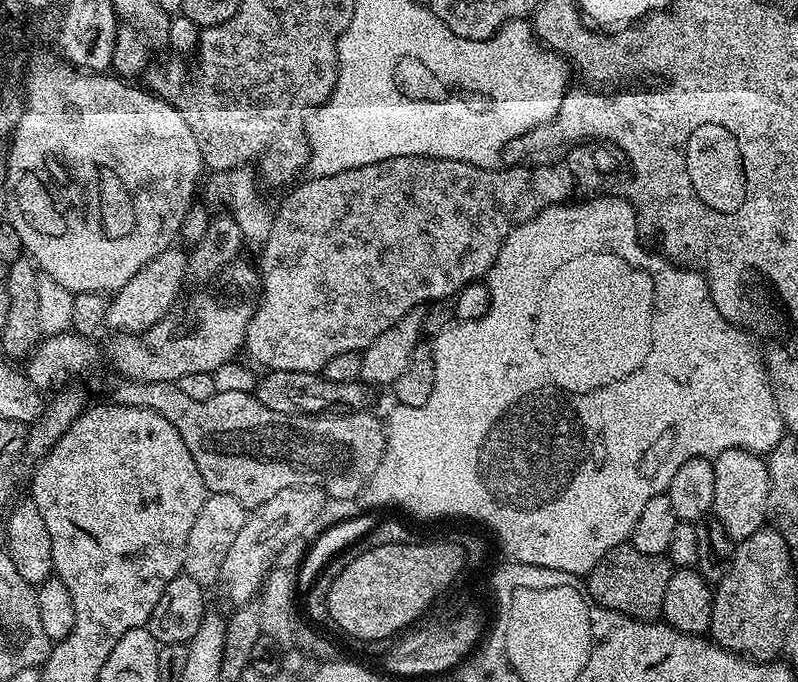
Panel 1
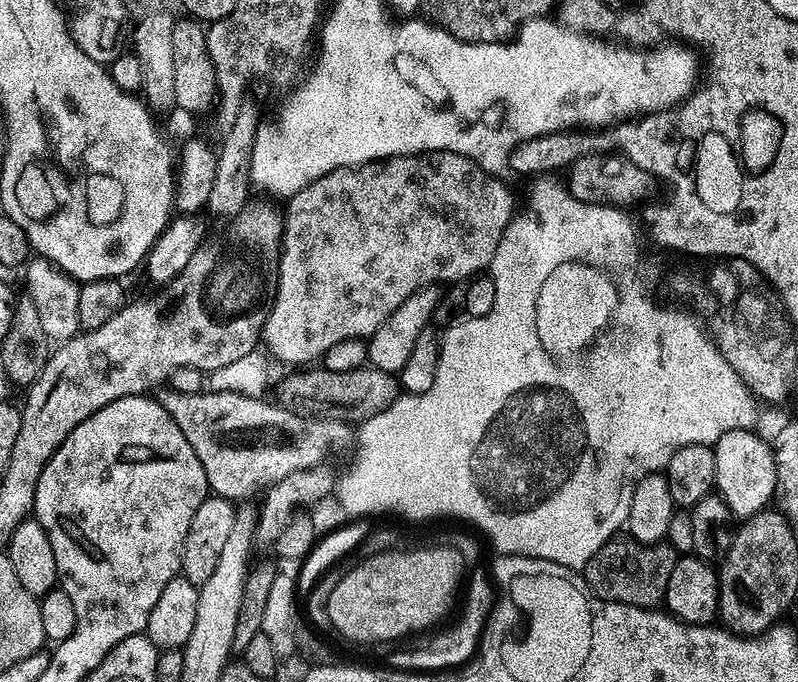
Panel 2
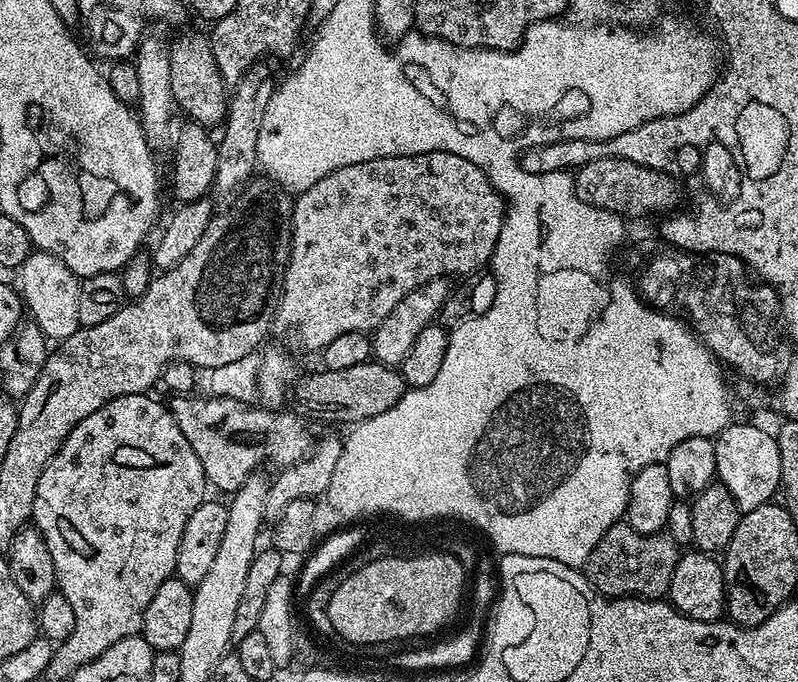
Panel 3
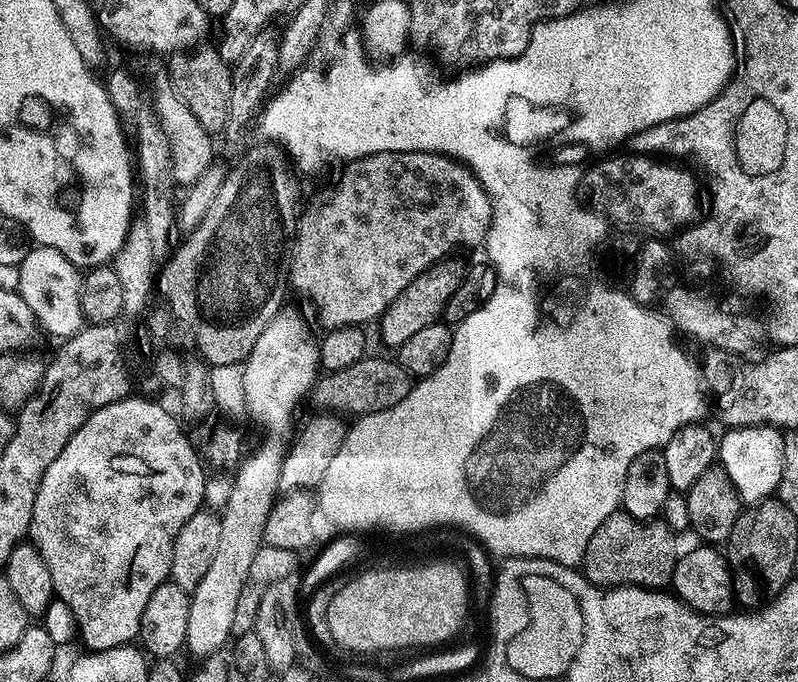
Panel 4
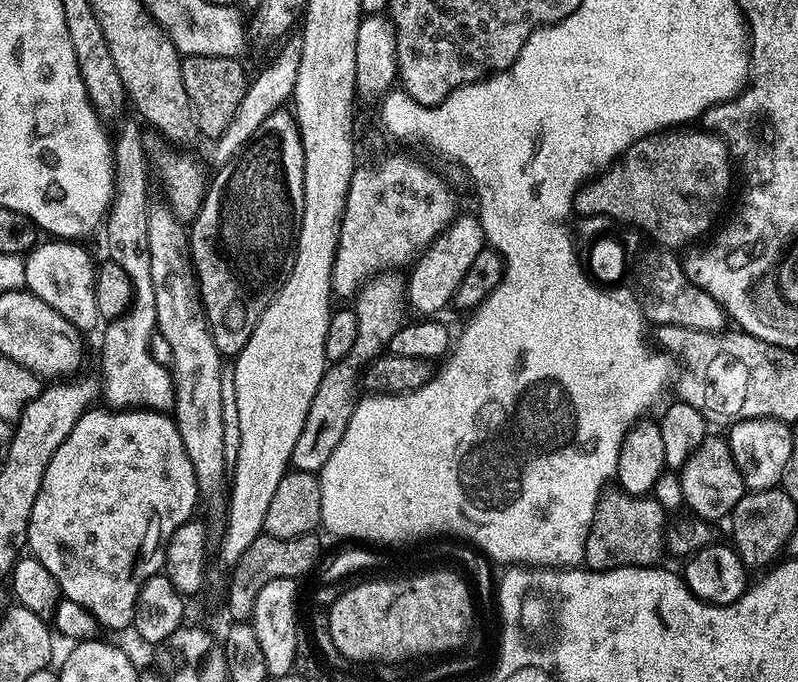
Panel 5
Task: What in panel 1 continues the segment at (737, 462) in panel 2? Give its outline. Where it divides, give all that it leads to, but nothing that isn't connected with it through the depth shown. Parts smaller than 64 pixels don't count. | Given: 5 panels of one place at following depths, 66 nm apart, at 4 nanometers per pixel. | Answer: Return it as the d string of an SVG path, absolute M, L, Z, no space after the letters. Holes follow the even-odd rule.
M731 448L714 458L714 502L712 512L715 519L726 526L726 534L734 542L750 538L759 528L765 527L768 507L768 465L763 455L747 452L744 448Z

